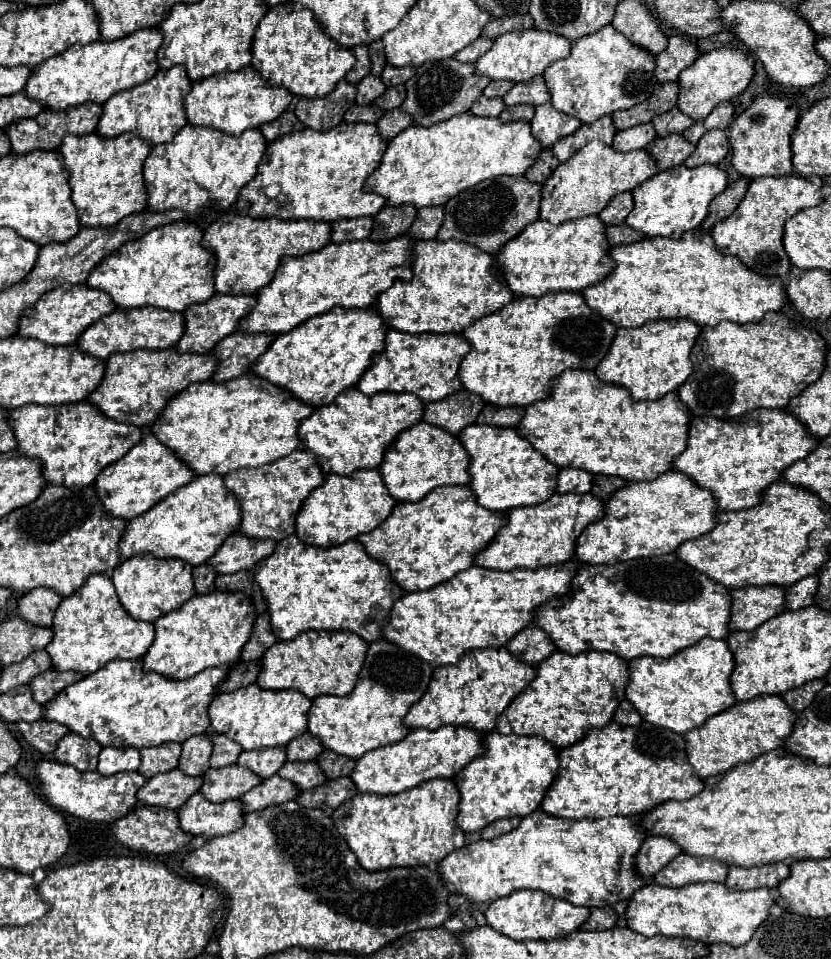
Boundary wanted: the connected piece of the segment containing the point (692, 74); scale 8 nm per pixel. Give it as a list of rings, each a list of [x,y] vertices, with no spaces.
[[[715,49],[707,55],[701,55],[691,67],[687,67],[681,75],[679,75],[679,99],[677,99],[677,109],[683,111],[685,115],[689,115],[691,119],[699,121],[703,117],[707,117],[715,105],[723,103],[723,101],[731,101],[733,97],[741,95],[751,77],[753,77],[753,57],[739,51],[739,49]]]

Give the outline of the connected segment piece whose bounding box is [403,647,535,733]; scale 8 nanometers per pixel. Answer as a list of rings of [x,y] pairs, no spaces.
[[[505,647],[501,649],[475,649],[469,651],[467,655],[463,655],[463,659],[453,667],[453,671],[449,673],[449,667],[439,667],[435,669],[435,675],[431,677],[431,683],[427,687],[427,691],[423,693],[423,697],[409,709],[409,713],[405,715],[403,723],[409,729],[439,729],[441,725],[465,725],[469,729],[475,729],[479,733],[489,733],[495,729],[495,719],[497,715],[511,703],[511,699],[523,691],[527,687],[527,683],[531,683],[535,675],[535,669],[523,661],[519,661],[515,655],[511,655]]]

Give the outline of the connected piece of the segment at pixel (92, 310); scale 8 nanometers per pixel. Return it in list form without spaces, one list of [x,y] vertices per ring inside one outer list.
[[[61,285],[45,295],[41,295],[33,307],[27,307],[19,319],[19,337],[31,337],[43,341],[47,345],[73,345],[77,337],[97,319],[115,311],[115,303],[111,303],[109,295],[99,289],[91,289],[87,285]]]

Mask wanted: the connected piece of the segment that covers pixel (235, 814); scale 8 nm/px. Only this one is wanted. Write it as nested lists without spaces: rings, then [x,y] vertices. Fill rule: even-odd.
[[[195,793],[177,809],[179,827],[193,837],[217,837],[237,831],[243,825],[243,811],[239,801],[211,803]]]

